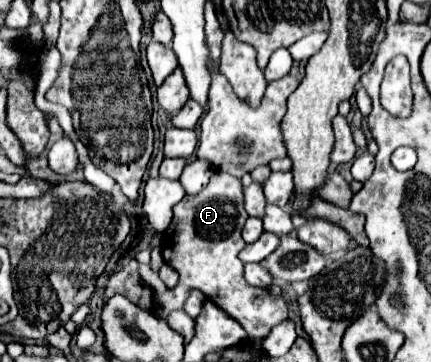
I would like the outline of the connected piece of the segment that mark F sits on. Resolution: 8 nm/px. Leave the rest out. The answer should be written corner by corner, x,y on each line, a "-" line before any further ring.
224,172
212,174
208,186
202,192
198,192
194,196
184,196
174,206
174,218
172,218
168,230
164,232
160,248
162,248
162,256
164,256
166,264
170,264
180,274
180,282
176,284
176,288
166,290
162,296
156,296
156,300
154,300
156,316
166,320
174,310
184,308
184,302
188,300
192,290
200,290
218,308
222,308
226,314
230,314
234,320
238,320
244,326
244,330
248,332
250,338
266,336
276,324
280,324
282,320
288,318
288,306
286,306
284,298
272,296
266,288
252,288
244,280
244,270
242,270
244,264
238,258
238,254
246,246
246,242
242,240
242,226
244,226
246,218
248,218
248,214
244,210
242,184
240,184
240,180
236,176
230,176
230,174
224,174

